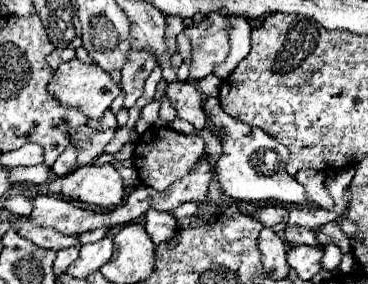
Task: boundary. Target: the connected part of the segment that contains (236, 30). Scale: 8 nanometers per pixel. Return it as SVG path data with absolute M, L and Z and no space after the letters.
M230 16L230 24L232 24L232 32L230 32L230 54L226 58L224 64L220 64L214 74L218 78L228 78L232 74L232 70L238 66L238 62L248 54L250 50L250 24L246 18L242 16Z

